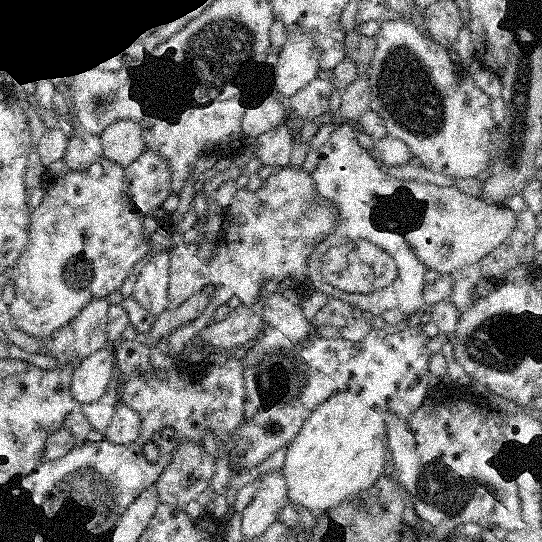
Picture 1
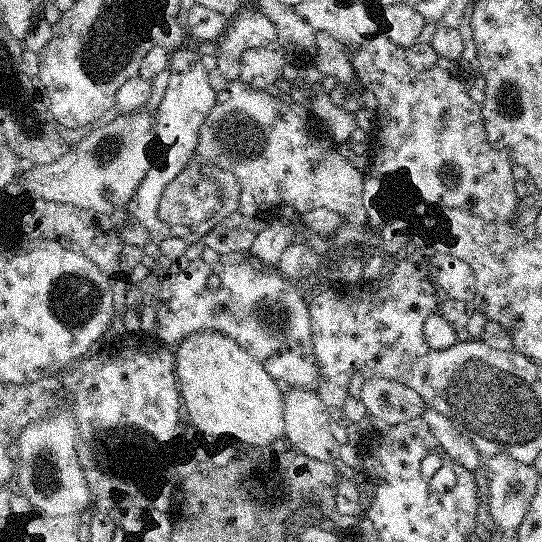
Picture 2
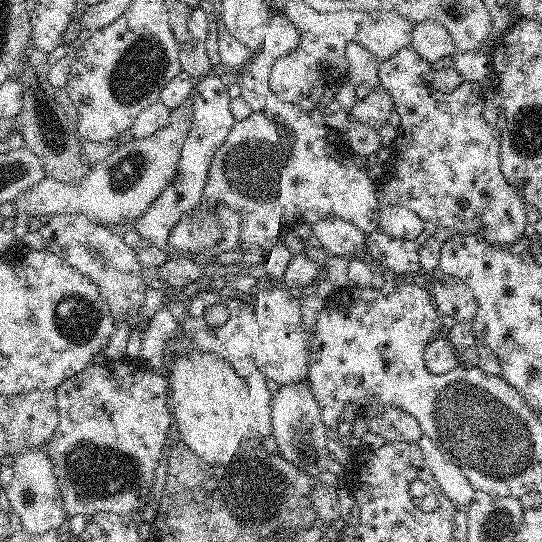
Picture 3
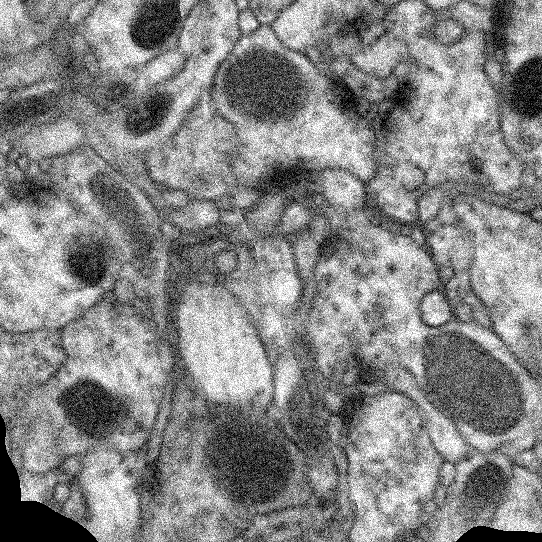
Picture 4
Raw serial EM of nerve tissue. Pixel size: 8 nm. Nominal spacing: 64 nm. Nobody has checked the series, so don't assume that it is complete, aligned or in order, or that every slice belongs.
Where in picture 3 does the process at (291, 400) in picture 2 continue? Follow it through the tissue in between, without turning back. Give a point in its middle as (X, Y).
(302, 436)

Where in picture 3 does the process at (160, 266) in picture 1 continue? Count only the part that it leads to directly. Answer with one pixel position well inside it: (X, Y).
(403, 224)

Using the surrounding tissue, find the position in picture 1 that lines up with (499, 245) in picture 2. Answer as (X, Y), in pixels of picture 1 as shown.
(43, 353)

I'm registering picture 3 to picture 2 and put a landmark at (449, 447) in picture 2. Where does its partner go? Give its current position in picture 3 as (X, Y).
(436, 471)

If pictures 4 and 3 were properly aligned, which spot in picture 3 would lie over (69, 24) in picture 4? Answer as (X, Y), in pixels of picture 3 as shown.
(50, 85)

